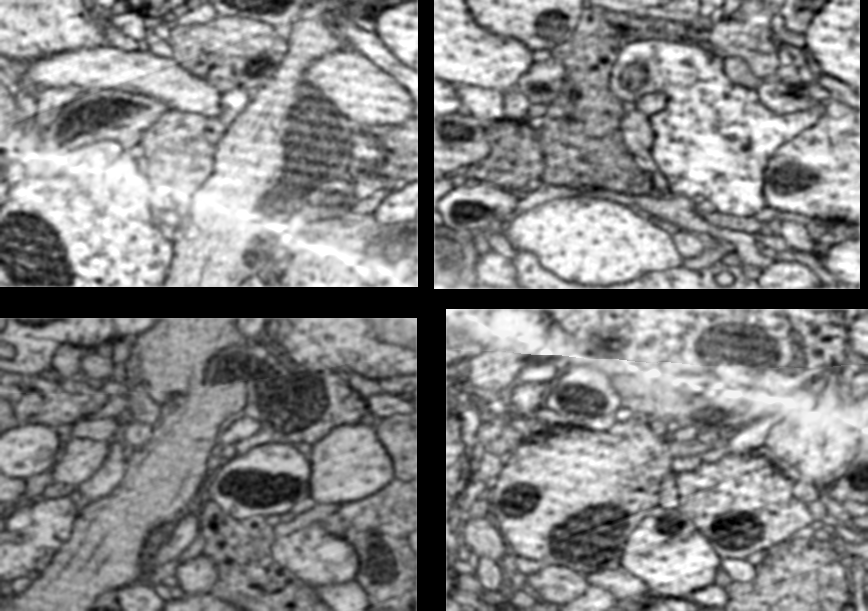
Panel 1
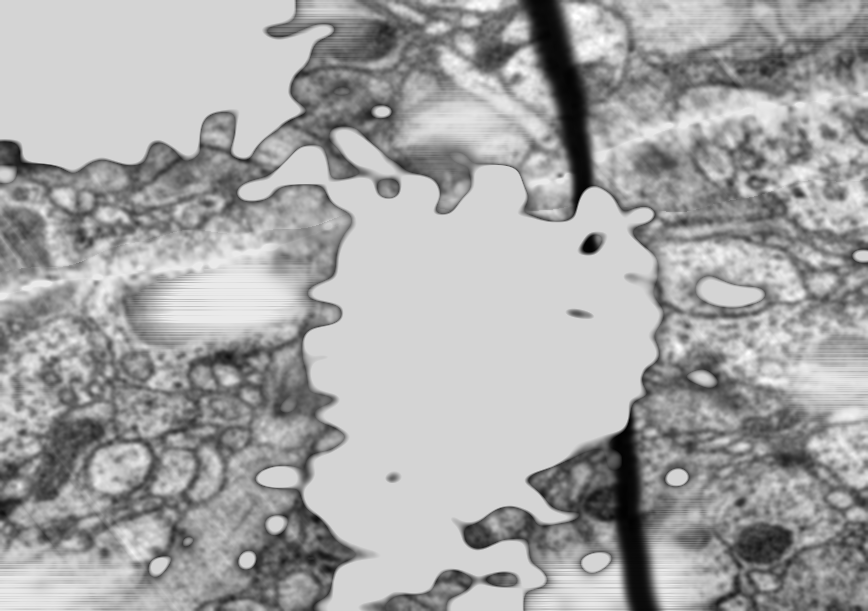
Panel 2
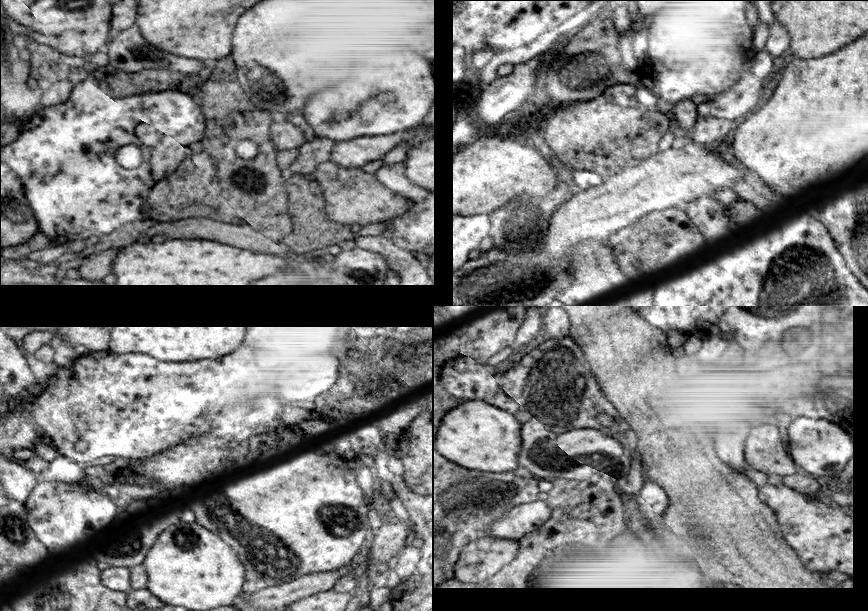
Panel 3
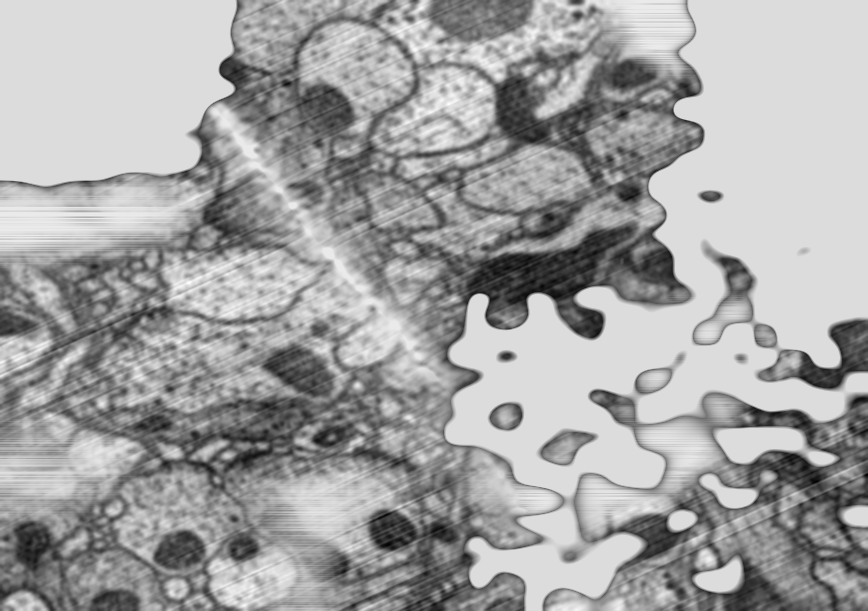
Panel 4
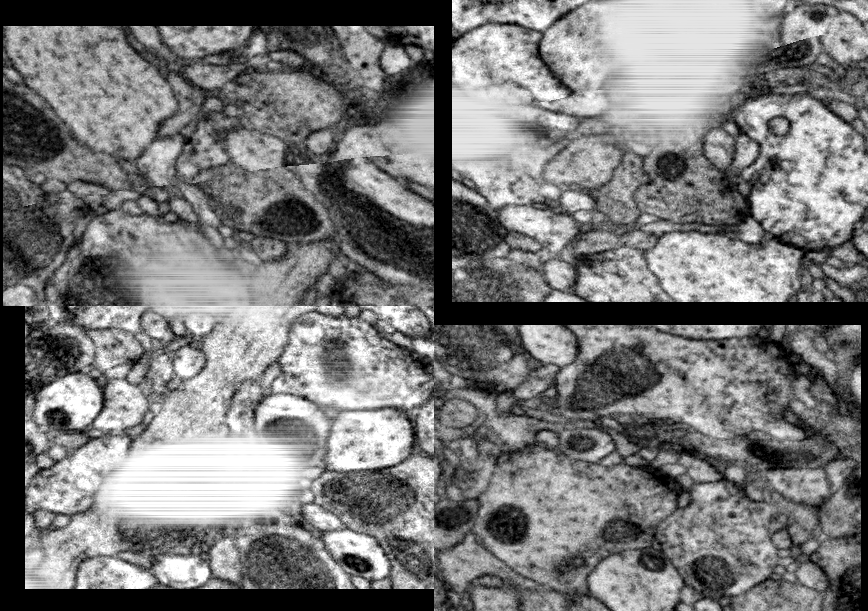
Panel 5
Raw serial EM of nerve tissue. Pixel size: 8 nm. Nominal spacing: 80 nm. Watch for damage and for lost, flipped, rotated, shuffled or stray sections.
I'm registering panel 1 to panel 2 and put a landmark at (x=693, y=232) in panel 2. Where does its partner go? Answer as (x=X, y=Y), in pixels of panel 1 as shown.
(x=573, y=196)

